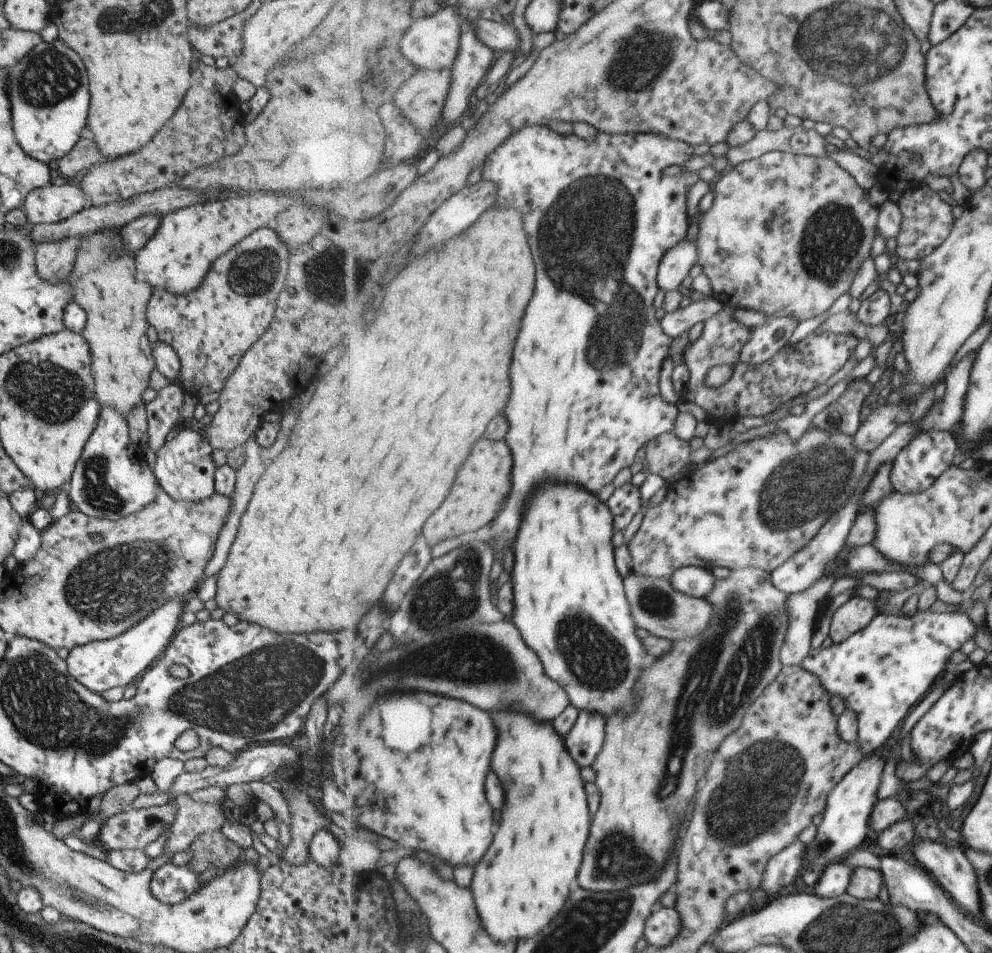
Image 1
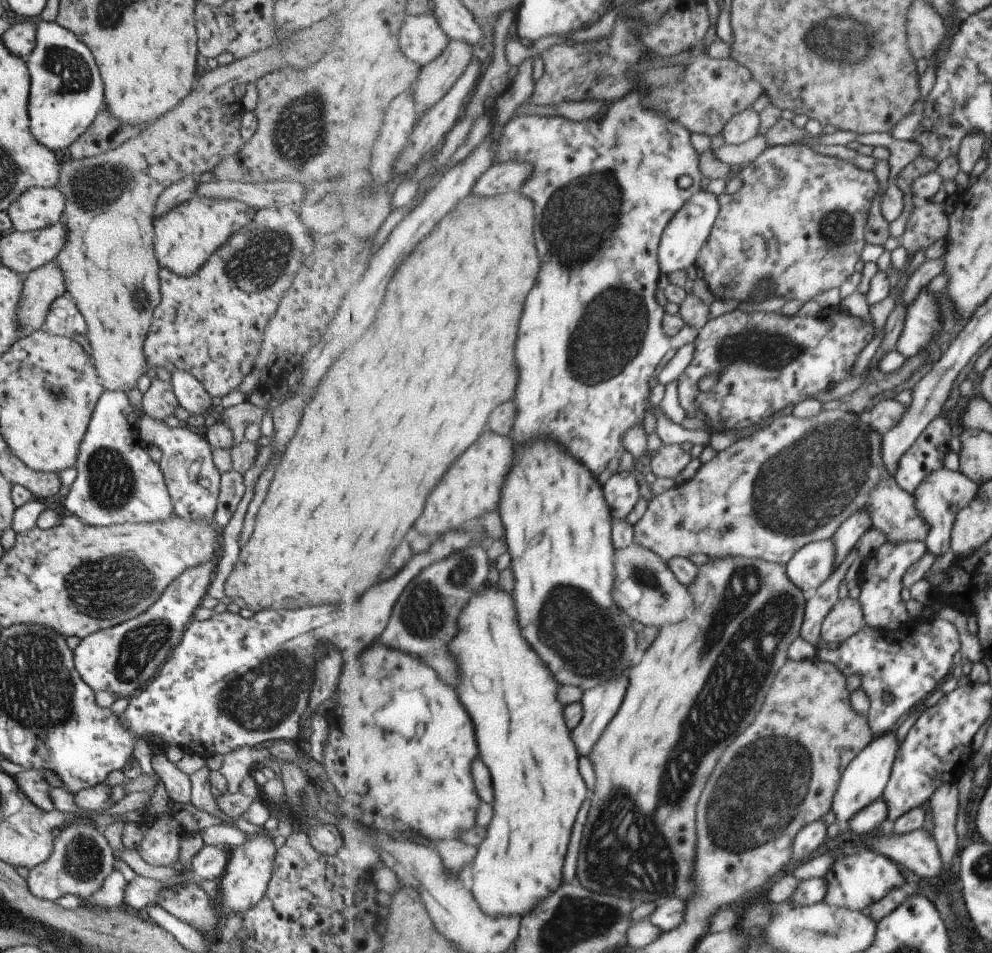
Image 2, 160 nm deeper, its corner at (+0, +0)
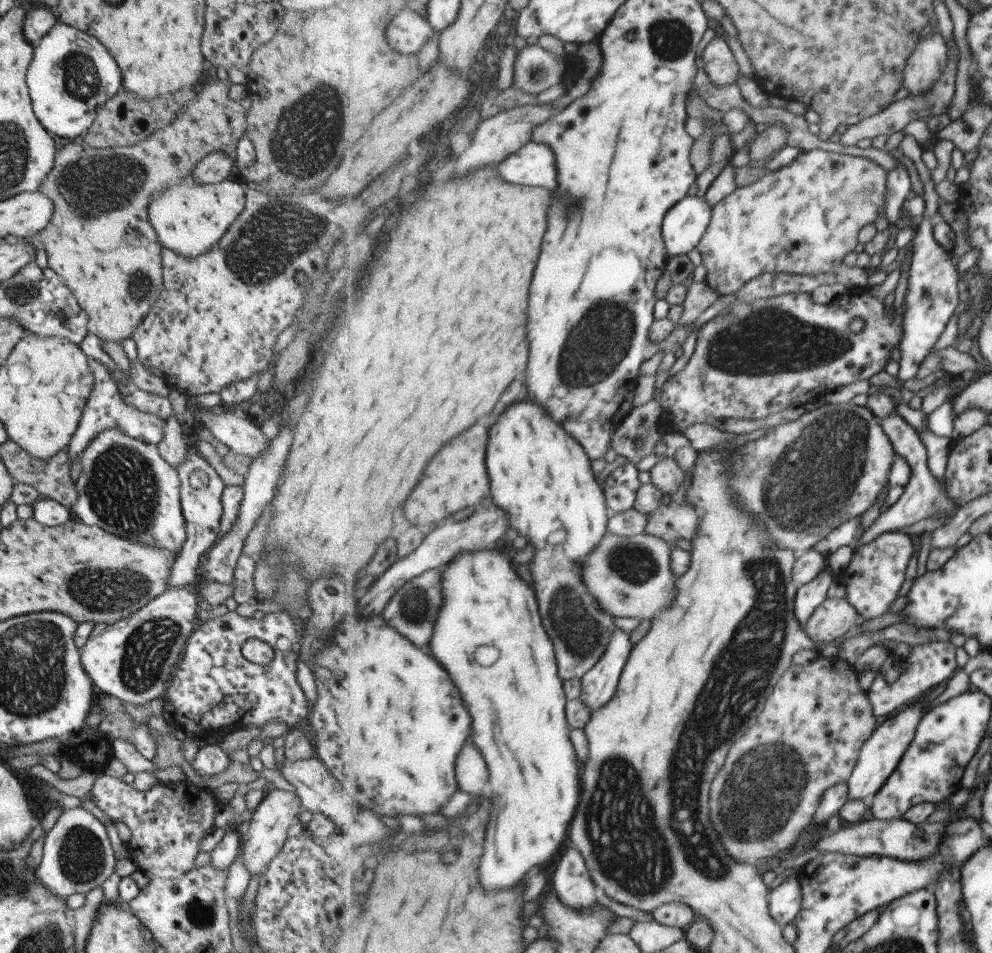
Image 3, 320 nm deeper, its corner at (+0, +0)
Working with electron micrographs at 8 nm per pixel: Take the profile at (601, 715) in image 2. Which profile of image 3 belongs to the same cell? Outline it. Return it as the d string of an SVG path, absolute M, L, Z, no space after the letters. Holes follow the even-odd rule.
M618 628L600 662L582 676L580 699L592 708L592 714L613 698L631 650L630 632Z

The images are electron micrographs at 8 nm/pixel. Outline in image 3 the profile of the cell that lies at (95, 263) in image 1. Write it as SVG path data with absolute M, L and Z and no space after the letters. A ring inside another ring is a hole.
M203 78L197 86L197 96L194 104L187 104L179 113L177 122L165 125L161 130L154 130L149 137L139 144L131 146L113 146L96 149L85 145L83 140L81 142L69 142L63 148L56 151L54 161L47 176L39 183L35 191L41 193L45 198L48 198L53 205L52 215L47 223L47 226L39 232L39 240L43 244L47 267L49 267L61 282L67 287L74 296L79 308L88 316L88 322L94 334L101 341L113 341L121 344L123 338L130 338L133 327L145 316L146 312L155 304L158 299L158 294L162 291L162 260L160 253L160 244L158 243L155 231L148 221L148 214L146 208L149 199L153 195L158 195L164 188L177 184L181 179L190 174L191 169L210 152L221 151L224 152L234 163L235 145L239 138L245 136L246 131L246 110L233 102L228 96L229 82L224 83L217 79L217 81L209 81Z

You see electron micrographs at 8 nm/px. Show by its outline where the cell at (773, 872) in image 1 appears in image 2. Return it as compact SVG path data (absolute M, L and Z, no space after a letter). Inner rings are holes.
M817 820L813 824L808 824L803 831L797 836L796 843L793 844L793 857L790 867L796 866L808 861L807 858L817 852L817 849L826 844L827 839L827 822Z

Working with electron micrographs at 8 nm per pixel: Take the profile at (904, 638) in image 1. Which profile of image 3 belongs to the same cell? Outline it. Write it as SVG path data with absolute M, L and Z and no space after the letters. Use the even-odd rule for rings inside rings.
M951 641L915 646L912 647L912 653L908 658L910 665L897 682L889 684L883 678L883 675L877 675L871 686L871 691L868 693L877 718L882 721L885 718L893 717L899 711L903 711L906 706L926 696L929 691L937 688L939 684L947 682L958 669L955 650L957 650L957 646Z

